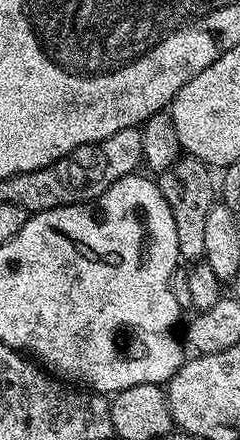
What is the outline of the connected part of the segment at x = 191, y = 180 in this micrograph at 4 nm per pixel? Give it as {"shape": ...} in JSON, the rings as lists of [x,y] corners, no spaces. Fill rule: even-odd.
{"shape":[[[180,156],[164,173],[158,174],[157,184],[169,211],[173,211],[173,227],[177,227],[177,247],[184,262],[199,263],[203,261],[205,251],[205,223],[209,211],[217,203],[217,185],[211,182],[212,170],[203,165],[196,157]]]}

